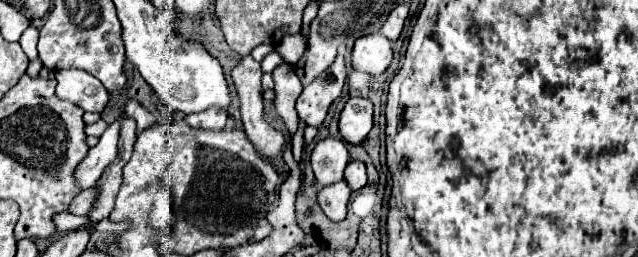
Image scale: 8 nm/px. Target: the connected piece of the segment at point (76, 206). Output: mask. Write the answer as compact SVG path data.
M95 186L83 190L83 192L81 192L73 202L71 202L67 208L67 212L79 216L87 216L87 214L91 212L91 204L93 204L95 196L99 196L99 190L97 190Z

